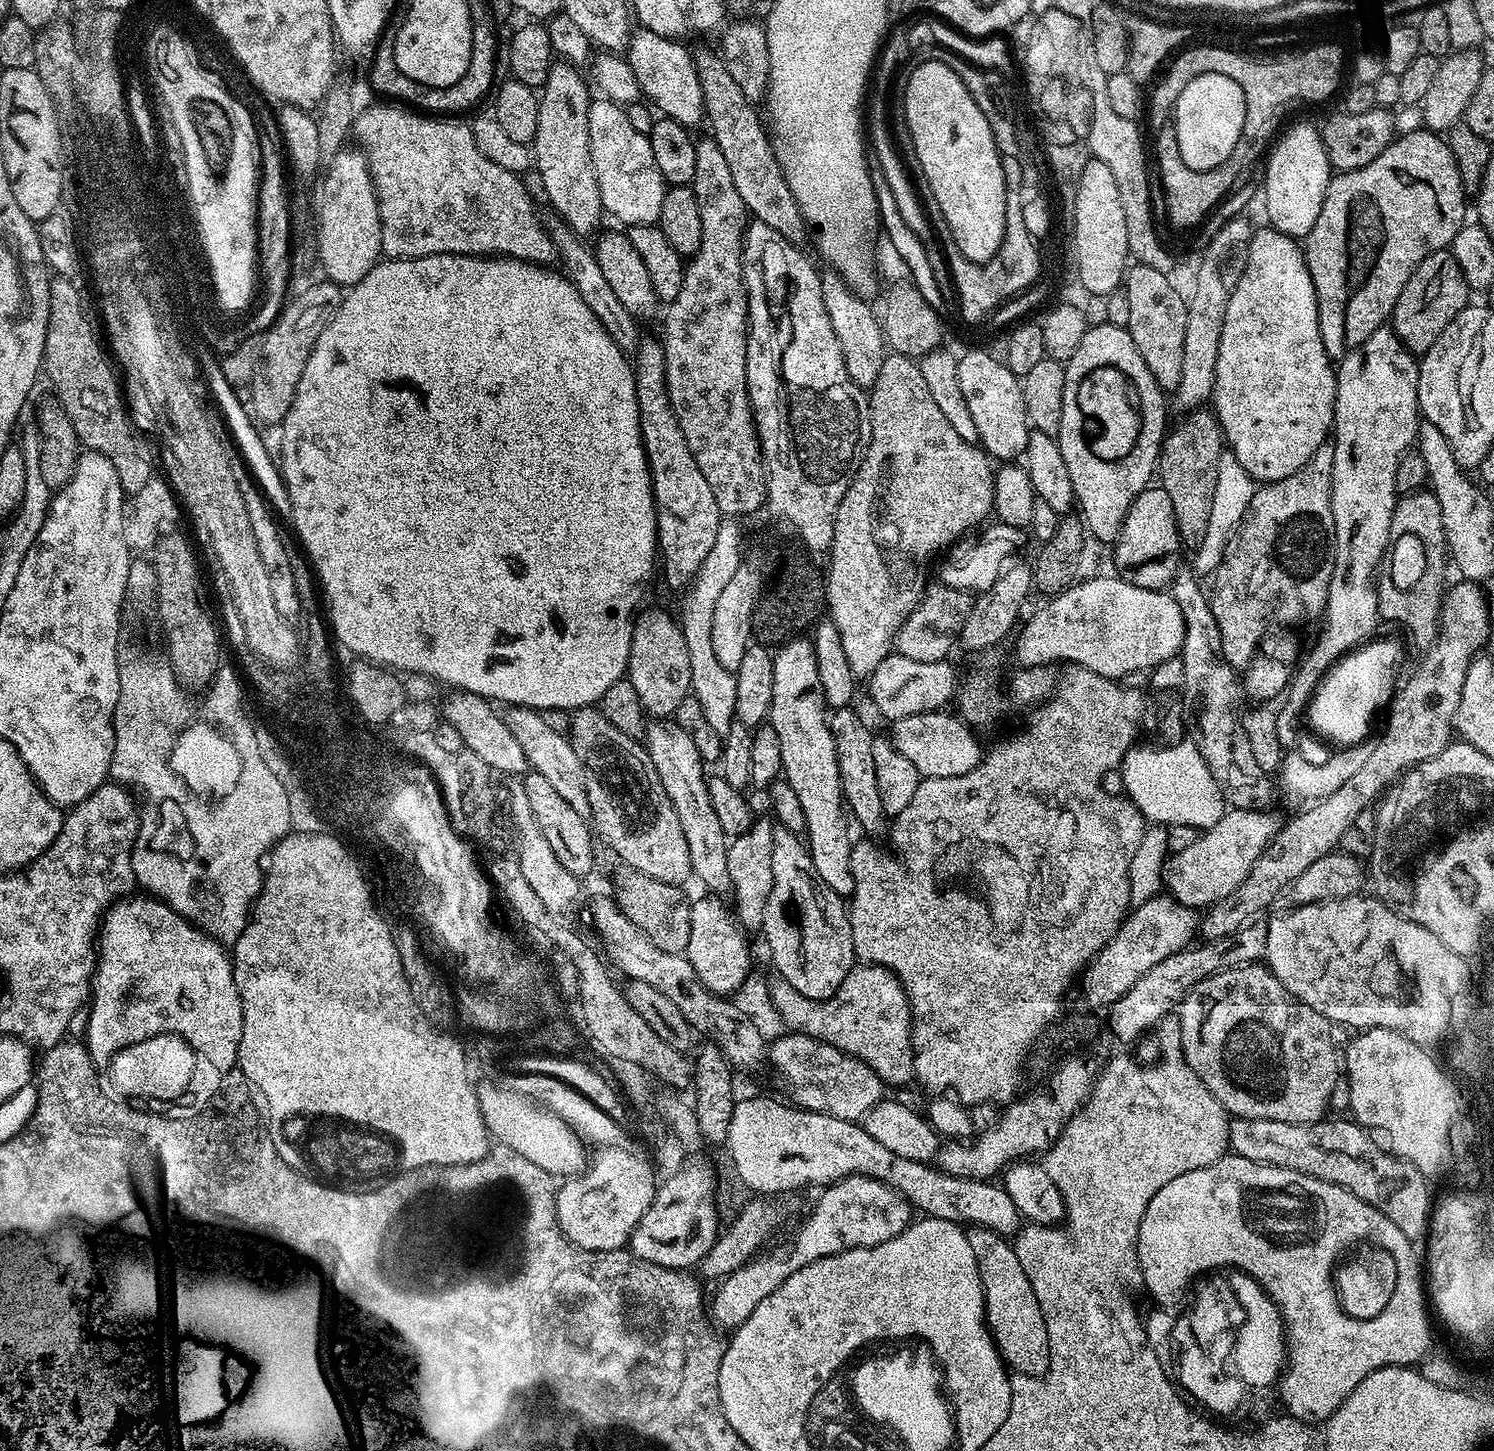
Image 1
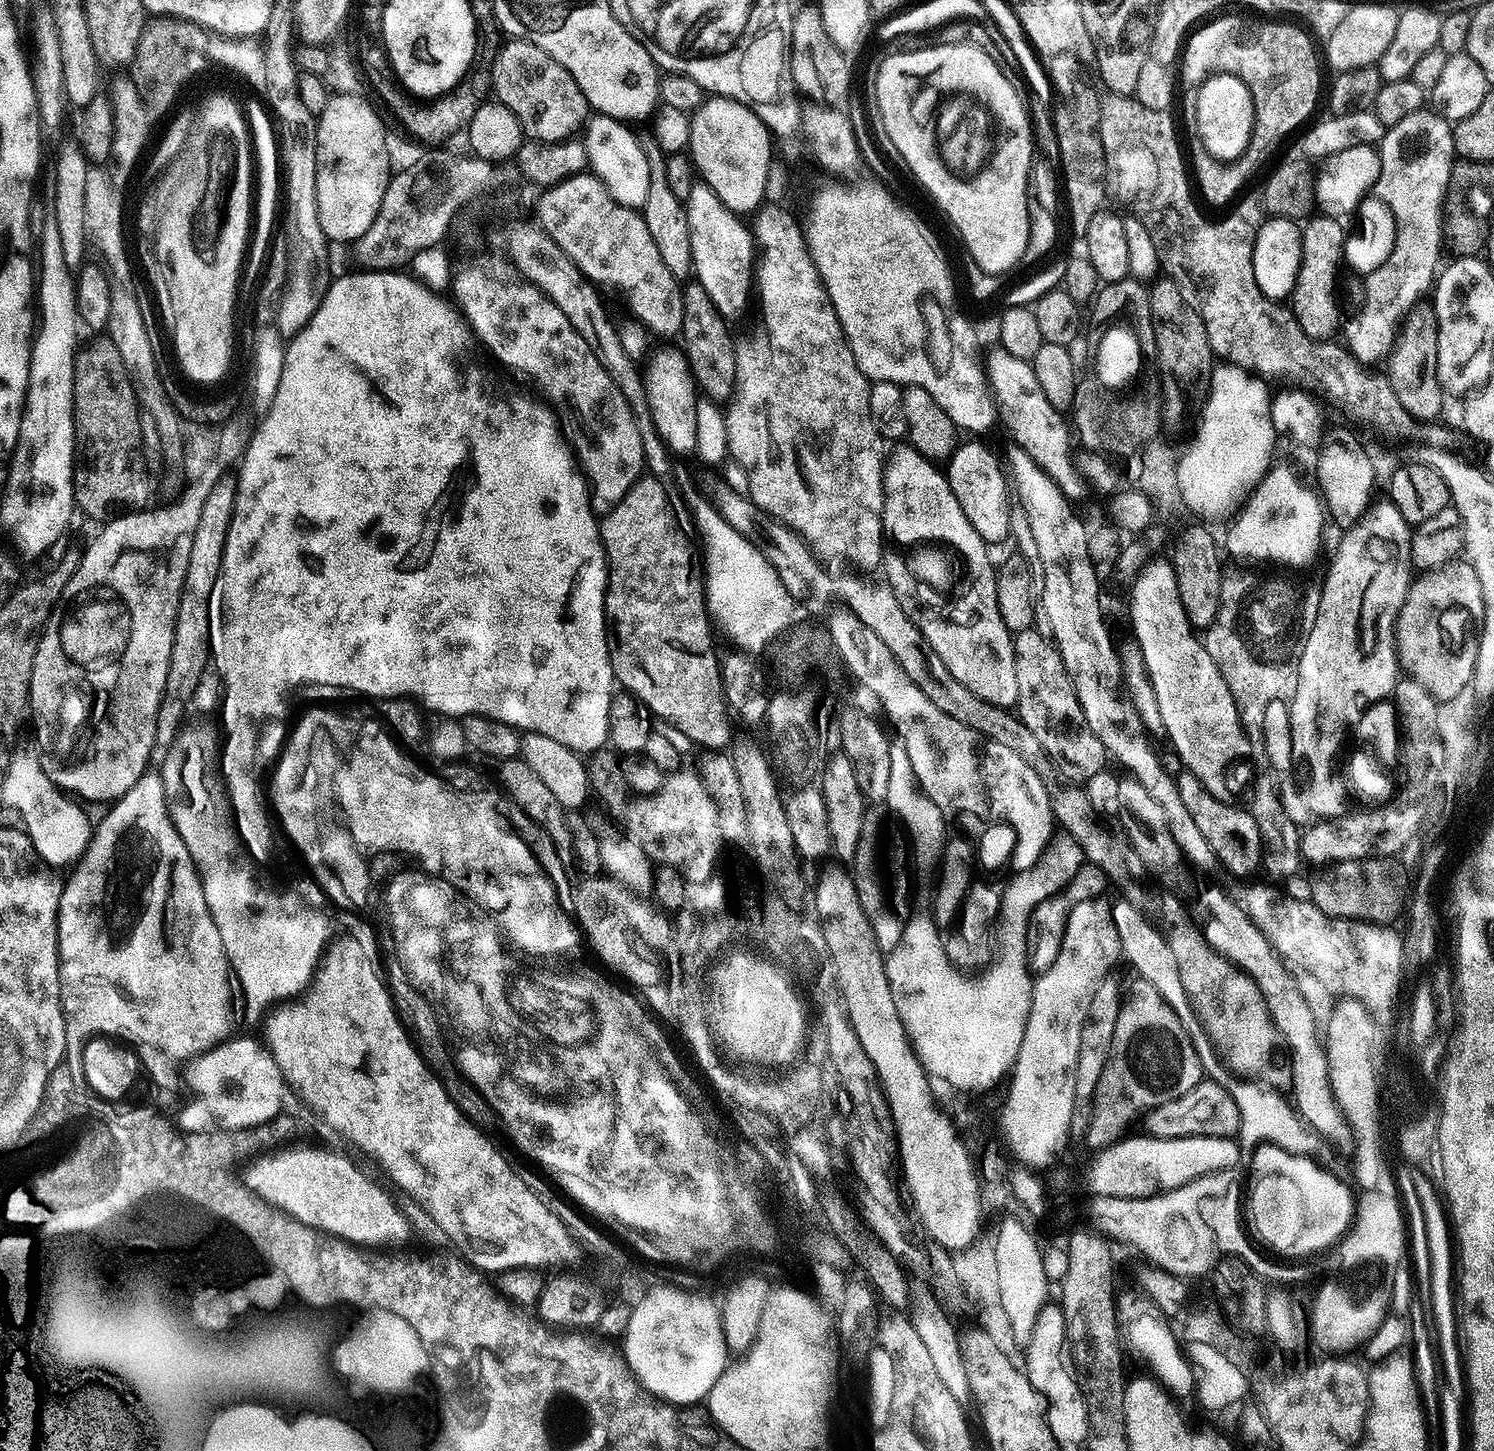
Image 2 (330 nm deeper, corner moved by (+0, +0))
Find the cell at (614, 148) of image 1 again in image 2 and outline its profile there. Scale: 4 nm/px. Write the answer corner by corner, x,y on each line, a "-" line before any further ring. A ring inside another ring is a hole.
596,114
587,121
586,127
583,129
582,143
588,155
588,168
604,183
609,194
622,206
640,210
643,203
646,202
646,194
650,189
650,169
647,166
646,156
642,154
642,148
639,145
639,135
636,132
632,133
628,128
631,127
623,120

